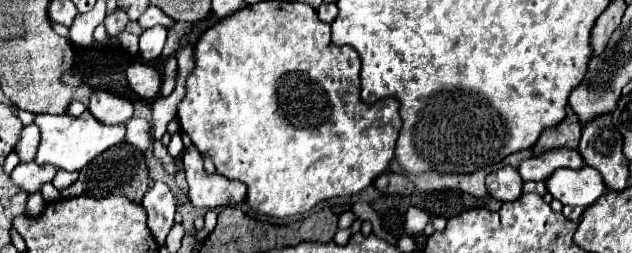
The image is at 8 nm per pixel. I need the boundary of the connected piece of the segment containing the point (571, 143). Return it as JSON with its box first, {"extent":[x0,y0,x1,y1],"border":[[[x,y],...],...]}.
{"extent":[532,107,582,155],"border":[[[570,107],[566,111],[566,115],[568,117],[560,125],[556,125],[554,129],[548,129],[546,133],[542,133],[540,141],[532,149],[532,155],[540,155],[546,149],[554,149],[554,147],[570,147],[570,149],[578,147],[582,123],[578,121],[578,115]]]}

